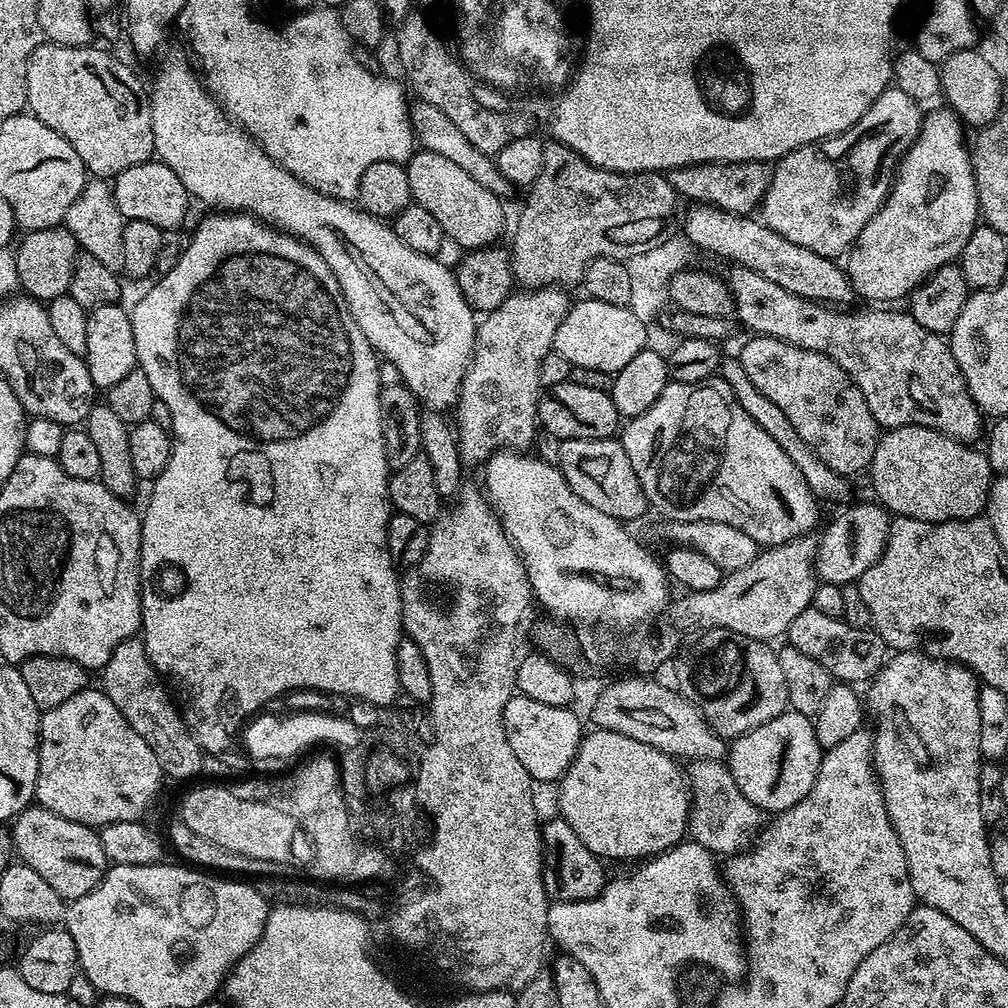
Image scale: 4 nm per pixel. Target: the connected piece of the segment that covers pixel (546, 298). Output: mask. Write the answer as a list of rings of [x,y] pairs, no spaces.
[[[563,287],[534,288],[520,290],[509,295],[504,304],[487,313],[479,321],[476,329],[476,349],[472,352],[472,361],[464,372],[464,381],[460,383],[460,399],[455,405],[458,426],[458,441],[461,457],[470,465],[479,465],[487,461],[493,452],[500,449],[528,450],[538,439],[538,405],[542,389],[538,382],[538,366],[542,358],[553,351],[552,343],[562,318],[566,318],[570,299]]]

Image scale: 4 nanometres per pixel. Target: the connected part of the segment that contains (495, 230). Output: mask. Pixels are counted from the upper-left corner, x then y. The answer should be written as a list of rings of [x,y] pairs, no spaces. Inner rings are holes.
[[[423,150],[413,151],[406,161],[410,190],[415,203],[426,206],[434,218],[438,218],[445,237],[461,250],[491,248],[504,232],[504,208],[501,197],[495,196],[486,186],[481,186],[454,162]]]

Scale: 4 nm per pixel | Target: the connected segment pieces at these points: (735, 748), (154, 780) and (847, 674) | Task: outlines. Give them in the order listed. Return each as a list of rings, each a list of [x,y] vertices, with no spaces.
[[[794,711],[735,737],[726,752],[726,763],[734,782],[755,808],[764,814],[779,814],[806,798],[814,786],[822,749],[816,737],[816,725],[809,717]]]
[[[85,688],[41,715],[35,803],[89,826],[140,820],[160,792],[160,763],[134,726],[122,718],[122,710],[103,690],[94,688]]]
[[[809,606],[802,614],[798,614],[798,618],[794,618],[794,622],[788,627],[786,640],[791,647],[814,658],[814,662],[822,662],[822,666],[837,681],[856,686],[859,685],[859,680],[871,681],[884,667],[890,649],[871,627],[855,628],[846,621],[844,618],[827,617]]]

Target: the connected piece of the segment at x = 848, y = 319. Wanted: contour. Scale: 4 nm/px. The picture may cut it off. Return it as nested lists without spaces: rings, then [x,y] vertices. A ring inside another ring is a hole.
[[[732,266],[729,269],[726,283],[732,291],[735,319],[740,319],[749,328],[749,333],[784,340],[806,351],[828,356],[842,371],[848,373],[849,379],[862,392],[870,414],[881,429],[917,424],[953,436],[961,442],[975,441],[972,439],[980,432],[982,413],[968,392],[962,370],[952,353],[951,343],[941,333],[926,330],[926,326],[918,326],[918,322],[914,322],[907,311],[883,312],[880,309],[883,307],[868,306],[865,312],[844,312],[848,310],[790,294],[790,290],[782,290],[778,282],[770,282],[770,278],[762,278],[762,274],[749,268]]]

